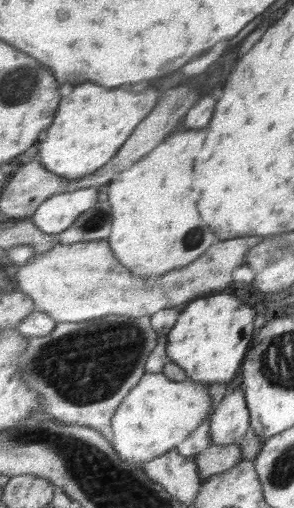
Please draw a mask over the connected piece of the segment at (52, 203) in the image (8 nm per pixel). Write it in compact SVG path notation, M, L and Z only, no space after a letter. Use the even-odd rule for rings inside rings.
M83 188L51 196L29 219L45 233L65 232L83 212L98 203L97 195L97 188Z

